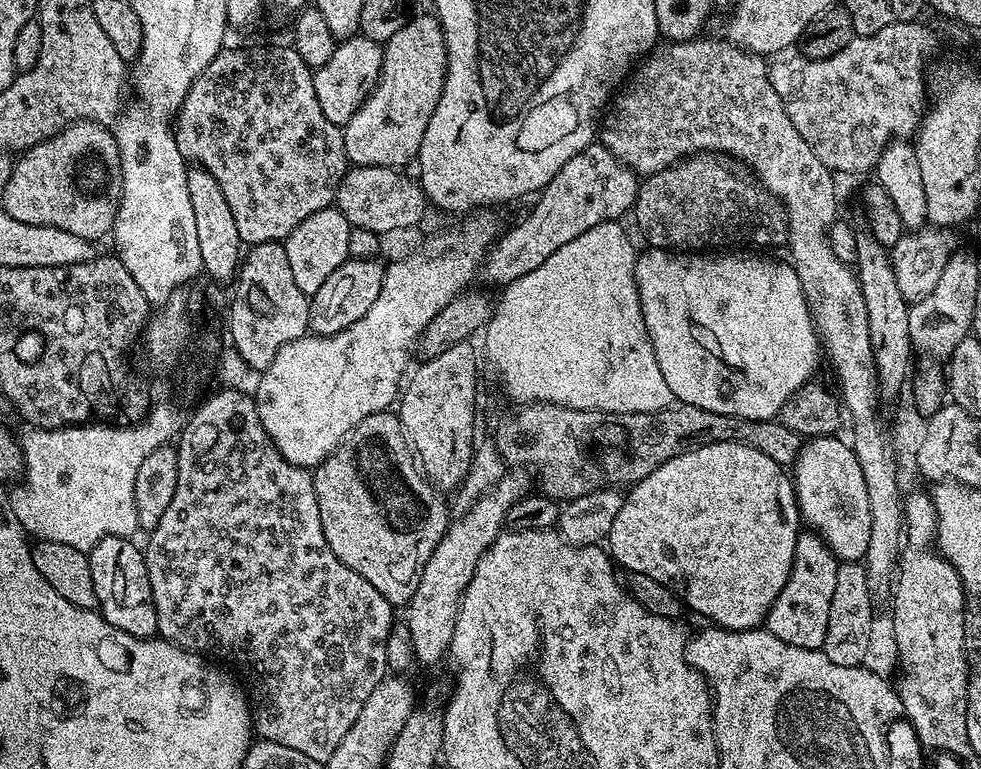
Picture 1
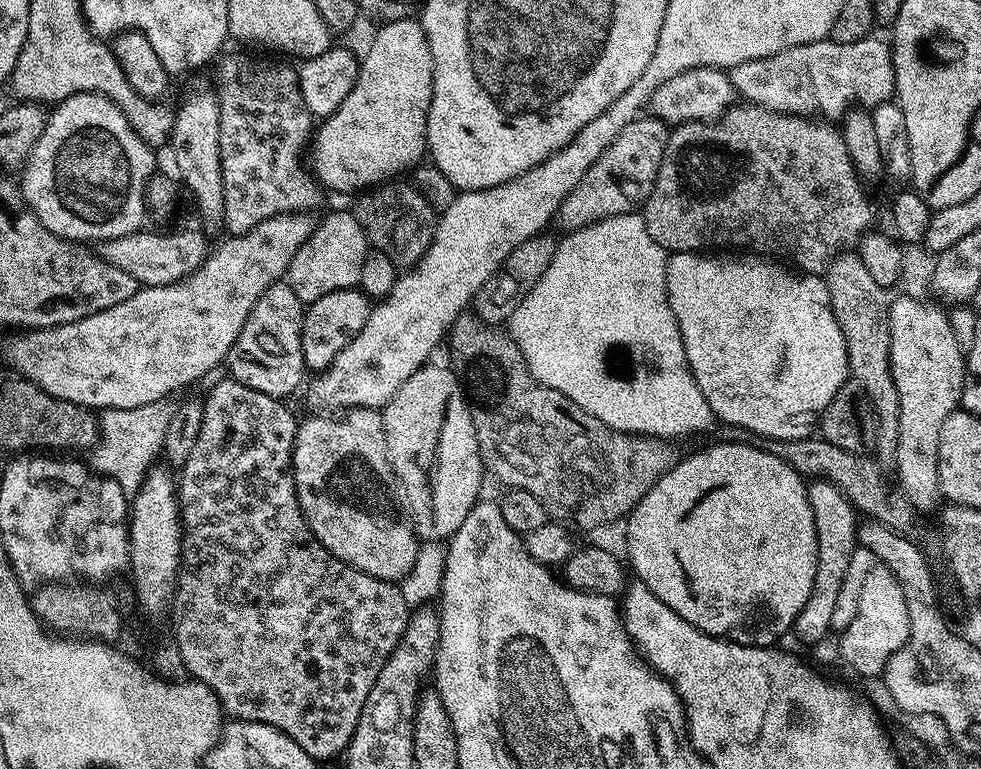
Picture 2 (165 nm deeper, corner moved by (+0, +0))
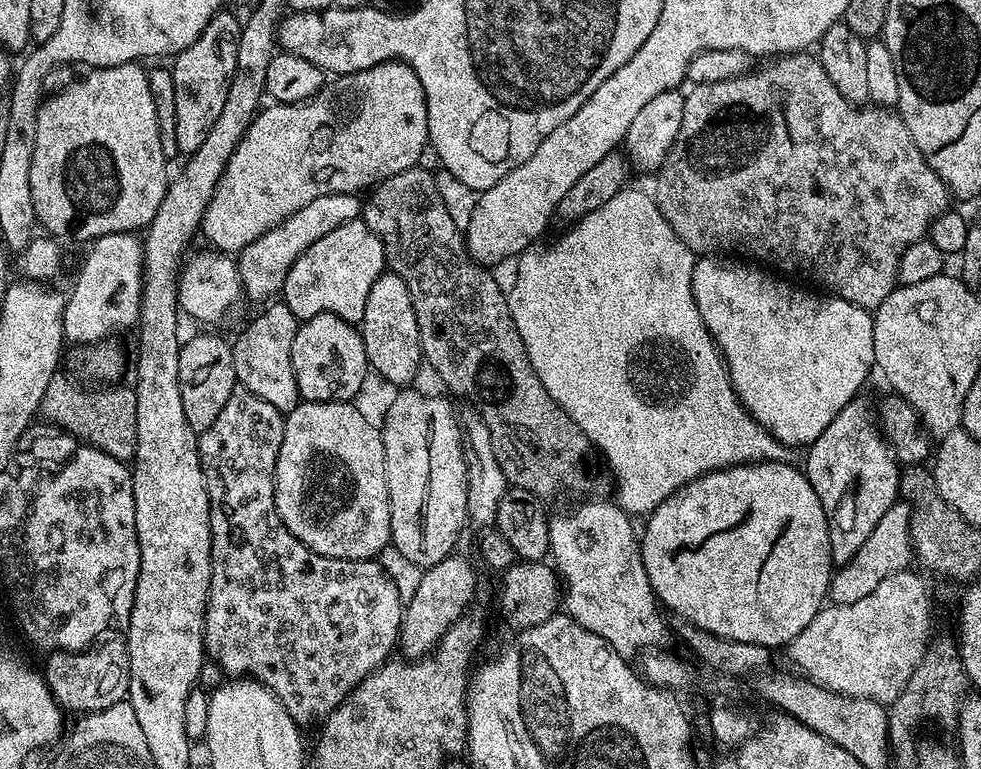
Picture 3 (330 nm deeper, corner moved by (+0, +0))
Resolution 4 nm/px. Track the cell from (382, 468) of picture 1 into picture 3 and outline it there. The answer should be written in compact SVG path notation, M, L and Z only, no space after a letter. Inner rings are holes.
M335 400L334 402L310 402L303 401L293 412L284 417L284 429L282 430L282 446L278 450L278 462L274 470L274 502L278 510L278 518L310 550L314 550L323 556L338 558L339 560L376 560L381 550L389 547L392 542L390 530L390 494L386 486L386 466L384 465L384 447L380 437L380 428L372 425L362 413L356 409L352 402Z

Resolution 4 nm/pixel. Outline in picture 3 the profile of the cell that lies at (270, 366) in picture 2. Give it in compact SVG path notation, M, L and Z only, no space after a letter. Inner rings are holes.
M272 303L267 305L269 308L265 312L258 313L249 322L248 329L234 340L232 344L234 370L239 387L258 394L258 398L266 398L270 406L287 414L302 403L298 382L294 378L294 366L290 362L290 346L294 346L298 321L296 315L284 303Z

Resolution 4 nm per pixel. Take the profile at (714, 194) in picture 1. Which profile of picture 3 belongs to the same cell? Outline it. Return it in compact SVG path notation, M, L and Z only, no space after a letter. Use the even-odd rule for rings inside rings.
M785 54L771 62L753 67L751 72L730 78L726 82L698 84L684 97L682 110L682 126L678 130L678 138L674 138L674 146L670 146L670 154L661 166L656 180L654 199L660 212L670 222L674 234L686 242L691 252L697 254L735 254L752 262L759 262L788 278L805 276L816 284L821 284L825 293L842 298L846 302L854 302L859 308L876 309L883 300L898 286L898 262L902 254L914 242L925 239L928 228L944 212L949 211L950 193L948 187L930 170L926 158L922 158L922 150L910 138L910 130L906 130L906 122L899 111L888 106L857 106L850 104L842 94L838 94L838 86L826 78L826 70L819 59L812 54Z

